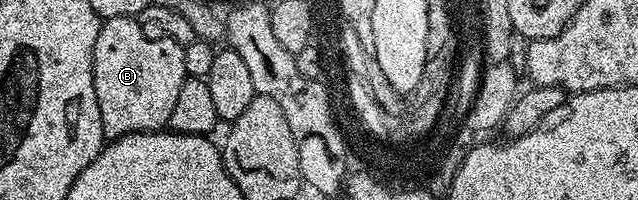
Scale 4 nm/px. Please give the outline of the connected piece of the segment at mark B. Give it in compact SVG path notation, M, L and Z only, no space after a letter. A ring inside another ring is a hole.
M119 16L104 20L98 30L98 42L94 42L92 55L92 77L94 94L98 98L98 110L102 114L105 137L115 138L128 132L159 132L168 128L168 119L174 111L182 82L188 79L184 61L185 45L173 40L162 40L147 36L139 19Z

